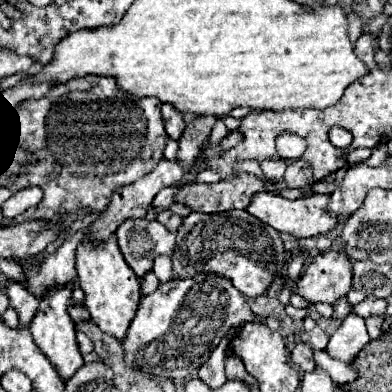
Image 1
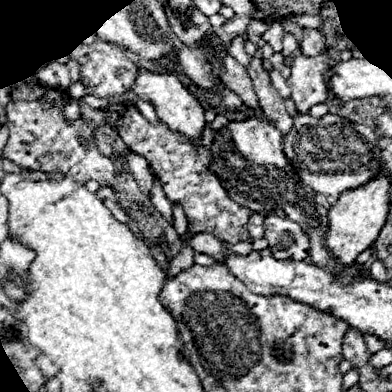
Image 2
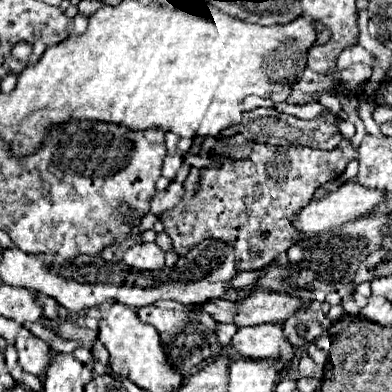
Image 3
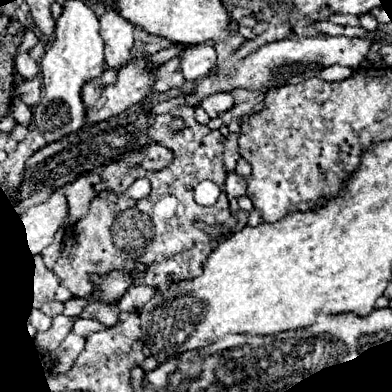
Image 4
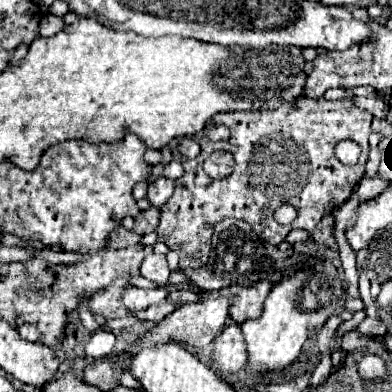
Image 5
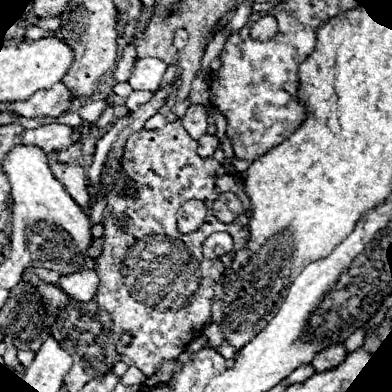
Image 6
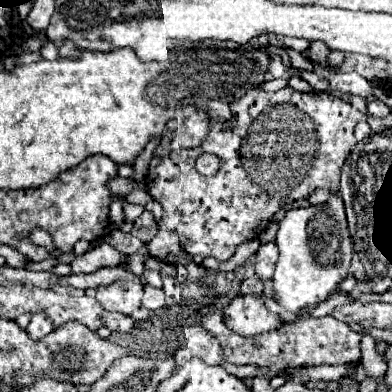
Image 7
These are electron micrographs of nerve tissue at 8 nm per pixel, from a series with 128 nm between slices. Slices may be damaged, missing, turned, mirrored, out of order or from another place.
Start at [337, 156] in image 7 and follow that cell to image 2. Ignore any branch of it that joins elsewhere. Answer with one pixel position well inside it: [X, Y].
[182, 166]

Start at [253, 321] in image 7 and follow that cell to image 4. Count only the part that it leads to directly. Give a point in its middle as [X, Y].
[117, 34]

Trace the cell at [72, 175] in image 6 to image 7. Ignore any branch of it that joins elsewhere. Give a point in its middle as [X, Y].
[267, 255]

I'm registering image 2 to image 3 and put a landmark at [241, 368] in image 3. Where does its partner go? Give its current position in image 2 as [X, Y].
[331, 93]

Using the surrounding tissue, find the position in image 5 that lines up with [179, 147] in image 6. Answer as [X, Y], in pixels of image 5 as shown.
[168, 223]

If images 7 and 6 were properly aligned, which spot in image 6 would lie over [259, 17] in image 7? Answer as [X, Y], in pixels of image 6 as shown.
[280, 338]

